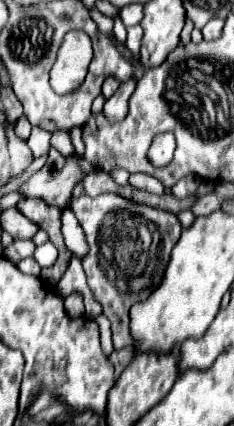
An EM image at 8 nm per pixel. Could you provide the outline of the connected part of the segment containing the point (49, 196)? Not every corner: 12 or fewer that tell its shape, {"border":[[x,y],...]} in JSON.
{"border":[[50,147],[46,165],[20,187],[64,207],[84,179],[76,153]]}

